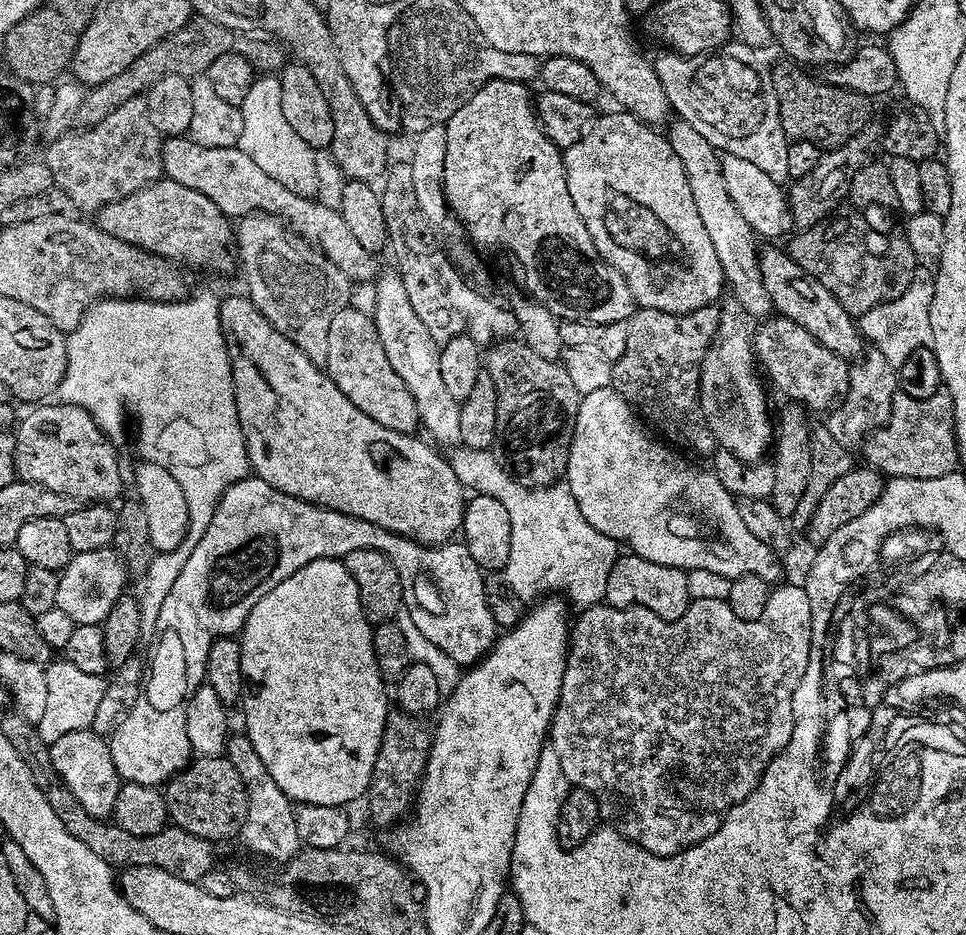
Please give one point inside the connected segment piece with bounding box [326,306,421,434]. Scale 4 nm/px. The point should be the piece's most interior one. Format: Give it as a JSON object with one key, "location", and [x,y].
{"location":[357,364]}

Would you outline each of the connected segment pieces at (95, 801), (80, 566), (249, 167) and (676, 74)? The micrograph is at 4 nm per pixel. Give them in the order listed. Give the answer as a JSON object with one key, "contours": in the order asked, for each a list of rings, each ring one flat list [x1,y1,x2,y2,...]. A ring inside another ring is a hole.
{"contours":[[[83,728,70,734,62,734,62,738,58,738,47,749,47,753,54,771,90,815,97,818,108,818,113,815,122,781,116,772,114,758,110,754,108,740,105,737]],[[111,547,75,553,71,562,60,572,56,607,69,615,75,624,103,625,106,614,110,614,110,606,114,606,114,602,118,602,118,598,125,595,124,580,126,581,124,563]],[[169,136,163,141,162,155,164,158,163,175,174,182,182,182,182,186,190,186,190,190,198,190,198,194,206,194,218,210,222,210,229,218,243,218,253,214,263,214,283,222,293,233,298,234,299,239,305,244,311,245,317,252,322,253,338,270,345,272,349,280,353,282,372,282,378,275,376,268,377,257,354,239,354,234,346,226,346,218,335,207,327,208,324,204,315,204,312,200,306,200,303,195,294,189,287,189,280,181,276,181,267,173,264,166,258,165,250,155,246,154,239,146,234,148,207,148,198,146,184,136]],[[725,42,711,52,699,56,667,54,655,57,654,67,666,90,669,109,681,120,685,120,698,134,710,142,721,153,728,152,754,163,766,172,774,182,783,185,788,180,787,149,789,138,782,130,780,103,772,85,772,73,760,61,761,53,741,42]]]}

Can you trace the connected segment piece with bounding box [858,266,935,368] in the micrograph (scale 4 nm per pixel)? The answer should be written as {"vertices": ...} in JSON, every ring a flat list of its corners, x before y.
{"vertices":[[918,266,914,272,914,278,911,279,910,284,906,288,906,292,902,295,900,295,896,299,892,299,890,302,886,303,880,303,878,306,872,307,870,310,866,312,863,316,859,317,858,320,858,328,861,332,861,335,868,341,868,339,873,343,871,344,878,352,883,354,883,356,886,358,889,367,892,368,899,368,902,362,906,360,914,352,916,349,924,348,924,347,929,347,931,345,931,342,933,340,933,328,934,326,932,325,932,322,930,320,930,306,932,305,933,302,933,292,934,292,934,286,935,286,935,275,933,274,933,271,926,266]]}

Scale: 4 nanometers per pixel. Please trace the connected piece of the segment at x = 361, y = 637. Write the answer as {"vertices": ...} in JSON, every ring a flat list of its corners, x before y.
{"vertices":[[333,558,330,560,315,560,302,570,290,574,270,594,266,594,250,610,246,618,244,627,239,633,238,639,240,649,242,650,242,674,246,684,246,695,242,700,242,709,244,708,244,726,243,731,247,733,250,742,254,744,254,749,262,758,263,765,270,772,270,778,285,792,292,802,297,805,317,804,318,806,341,806,351,805,351,800,356,800,365,795,368,791,368,783,374,770,374,758,378,758,378,746,382,742,382,730,386,726,386,718,390,711,390,696,384,693,386,681,380,675,376,659,374,658,374,646,372,645,373,625,368,623,364,616,364,611,358,598,358,586,354,586,354,578,346,570,343,559]]}

